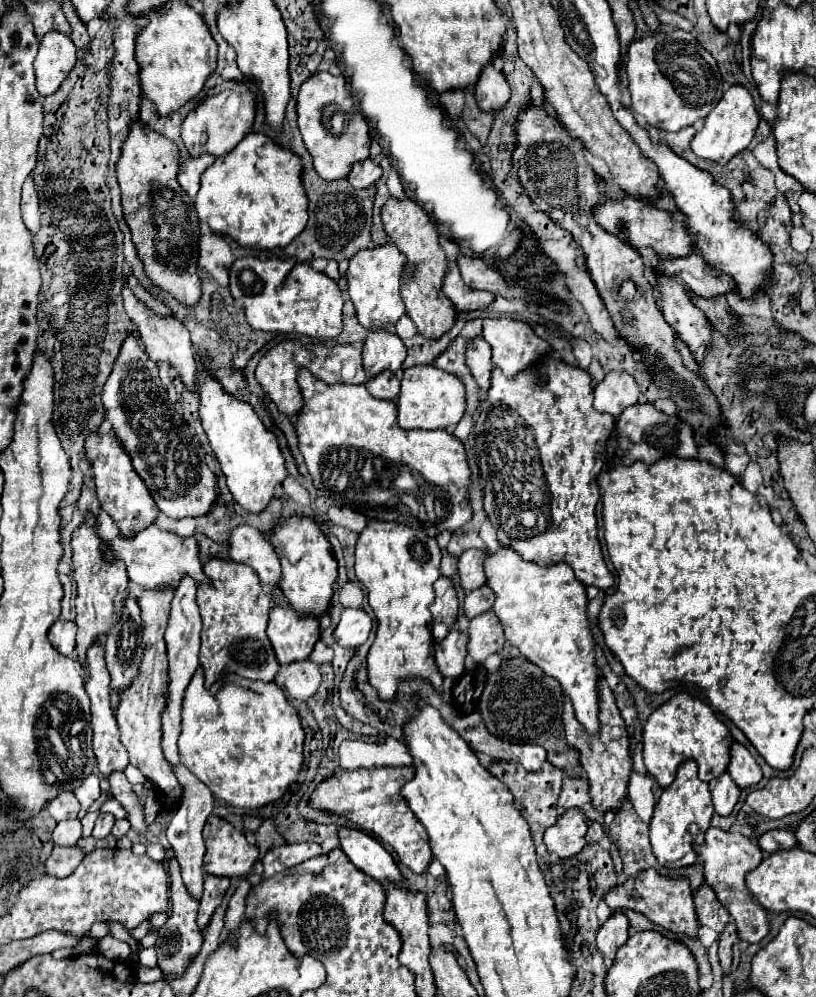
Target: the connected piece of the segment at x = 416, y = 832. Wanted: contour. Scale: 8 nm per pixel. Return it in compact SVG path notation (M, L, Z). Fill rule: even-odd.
M361 768L361 770L337 770L333 776L325 778L317 788L313 790L309 798L309 808L325 810L333 816L341 816L355 826L359 826L363 832L373 834L385 844L391 844L391 848L397 852L401 862L409 866L413 872L421 874L427 870L427 864L431 862L431 848L427 846L427 832L421 826L421 822L415 818L407 802L403 800L401 784L405 784L409 778L413 778L413 768Z

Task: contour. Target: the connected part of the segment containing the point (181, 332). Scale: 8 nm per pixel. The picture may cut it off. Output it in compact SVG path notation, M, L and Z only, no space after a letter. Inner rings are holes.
M125 284L123 286L123 302L125 302L125 312L127 316L131 318L131 324L133 328L137 328L137 334L145 346L145 352L147 356L153 360L153 362L161 362L165 360L179 376L179 380L183 382L183 386L189 390L189 392L197 392L197 360L193 356L193 348L191 348L191 340L189 340L189 332L185 330L185 326L175 320L175 318L159 318L157 314L153 314L149 308L145 308L145 304L141 304L129 290L129 286Z

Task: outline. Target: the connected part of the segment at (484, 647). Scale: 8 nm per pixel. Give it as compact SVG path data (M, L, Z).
M485 612L473 618L469 622L467 634L469 634L467 652L477 664L481 664L487 656L503 650L503 644L505 644L503 626L493 612Z

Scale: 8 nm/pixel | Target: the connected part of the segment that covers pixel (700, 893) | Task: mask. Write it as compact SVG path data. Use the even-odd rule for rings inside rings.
M701 884L697 888L697 892L693 894L693 902L699 924L709 926L715 932L721 932L725 928L725 924L729 922L729 912L719 904L719 900L707 884Z

